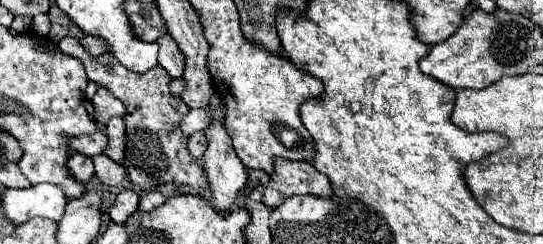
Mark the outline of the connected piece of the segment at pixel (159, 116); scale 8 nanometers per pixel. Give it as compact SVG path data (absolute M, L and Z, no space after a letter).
M64 37L58 43L64 55L76 57L84 63L88 81L96 83L98 87L106 87L114 97L118 97L124 107L124 125L126 125L126 157L124 167L128 173L128 181L138 189L154 189L162 183L184 183L194 189L208 187L206 173L202 165L190 155L188 151L188 137L180 129L180 121L190 111L190 107L170 91L170 77L164 73L160 65L152 67L146 73L128 71L114 55L106 57L92 57L80 47L80 41L74 37Z

